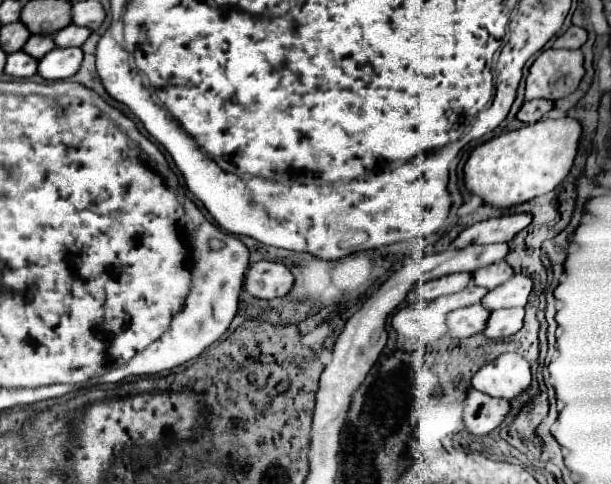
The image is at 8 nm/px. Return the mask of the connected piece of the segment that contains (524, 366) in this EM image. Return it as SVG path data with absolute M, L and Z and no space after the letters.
M504 352L472 376L472 386L484 394L510 400L524 394L530 380L530 362L522 354Z

